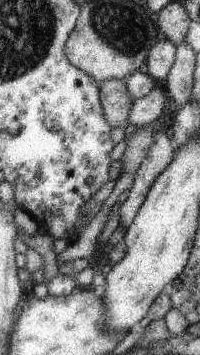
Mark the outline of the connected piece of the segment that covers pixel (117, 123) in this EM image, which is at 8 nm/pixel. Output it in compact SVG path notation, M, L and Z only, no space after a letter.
M119 79L105 80L100 87L100 103L107 123L114 127L125 127L127 115L133 105L125 83Z

